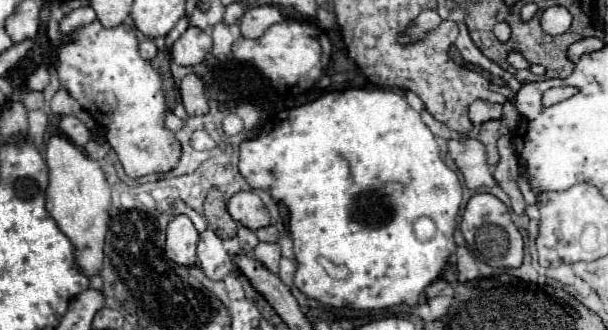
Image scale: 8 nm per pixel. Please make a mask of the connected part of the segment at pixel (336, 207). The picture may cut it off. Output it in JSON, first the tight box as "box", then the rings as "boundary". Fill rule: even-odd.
{"box":[239,89,461,309],"boundary":[[[343,89],[343,91],[331,91],[321,95],[319,99],[305,103],[301,107],[295,109],[285,109],[274,113],[270,121],[262,125],[255,139],[245,139],[239,145],[239,171],[241,175],[247,179],[247,183],[251,187],[257,189],[265,189],[269,191],[271,199],[275,201],[283,201],[285,207],[289,209],[289,231],[293,237],[293,251],[295,251],[295,259],[297,259],[297,273],[295,273],[295,285],[311,299],[317,299],[321,303],[333,305],[333,307],[349,307],[349,309],[385,309],[385,307],[393,307],[393,305],[417,305],[417,299],[421,295],[421,291],[425,287],[429,287],[443,271],[447,259],[451,257],[451,253],[455,253],[455,239],[453,239],[453,231],[455,231],[455,219],[457,219],[457,211],[461,205],[461,183],[455,175],[455,171],[451,171],[439,157],[439,145],[433,137],[433,133],[429,131],[429,127],[421,121],[419,113],[415,109],[409,107],[409,103],[405,101],[403,93],[393,93],[389,89]],[[363,193],[371,193],[371,197],[375,199],[371,217],[363,217],[363,219],[355,219],[353,211],[351,211],[351,203],[355,197],[363,195]],[[419,217],[429,217],[433,221],[433,225],[425,225],[425,231],[421,231],[421,239],[417,239],[413,225]],[[319,257],[327,257],[331,259],[333,265],[339,265],[337,261],[343,257],[343,267],[347,267],[351,271],[351,275],[347,279],[333,279],[325,267],[321,265]]]}

